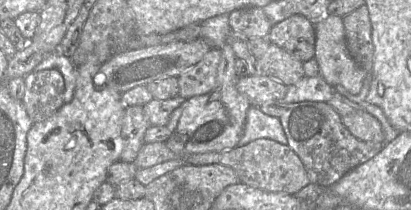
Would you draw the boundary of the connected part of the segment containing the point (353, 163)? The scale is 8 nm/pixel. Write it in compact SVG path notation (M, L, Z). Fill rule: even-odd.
M277 100L266 102L259 108L280 120L288 146L301 159L310 182L322 187L331 187L343 175L375 157L387 145L355 138L343 124L342 116L328 102L285 103Z

